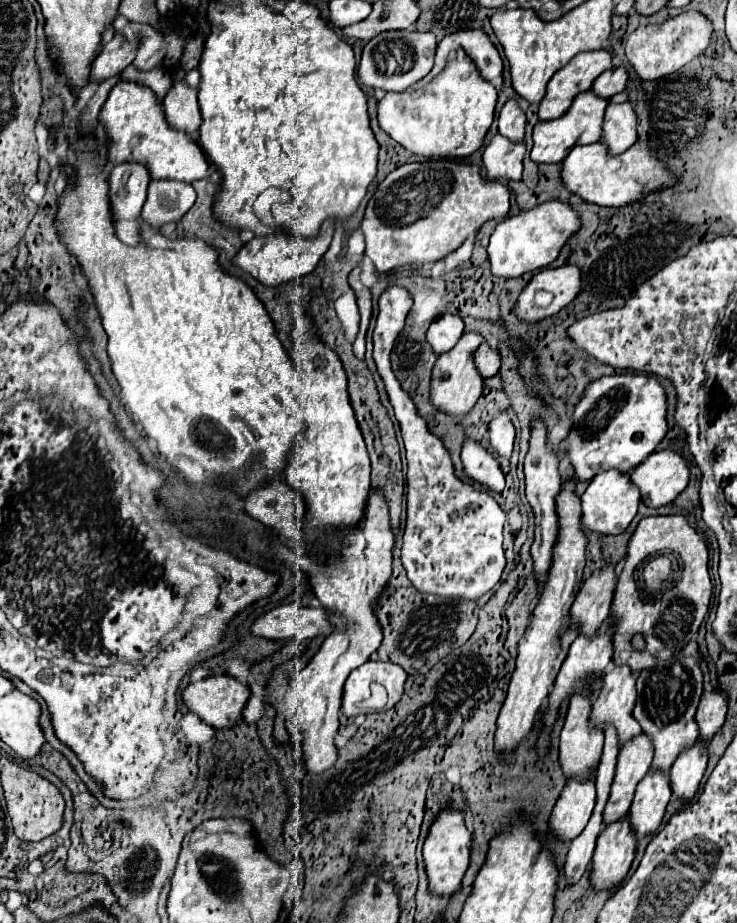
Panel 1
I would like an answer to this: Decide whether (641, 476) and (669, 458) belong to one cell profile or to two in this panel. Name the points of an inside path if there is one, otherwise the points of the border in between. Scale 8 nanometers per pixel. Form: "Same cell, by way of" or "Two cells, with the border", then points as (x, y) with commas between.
Same cell, by way of (654, 472)

